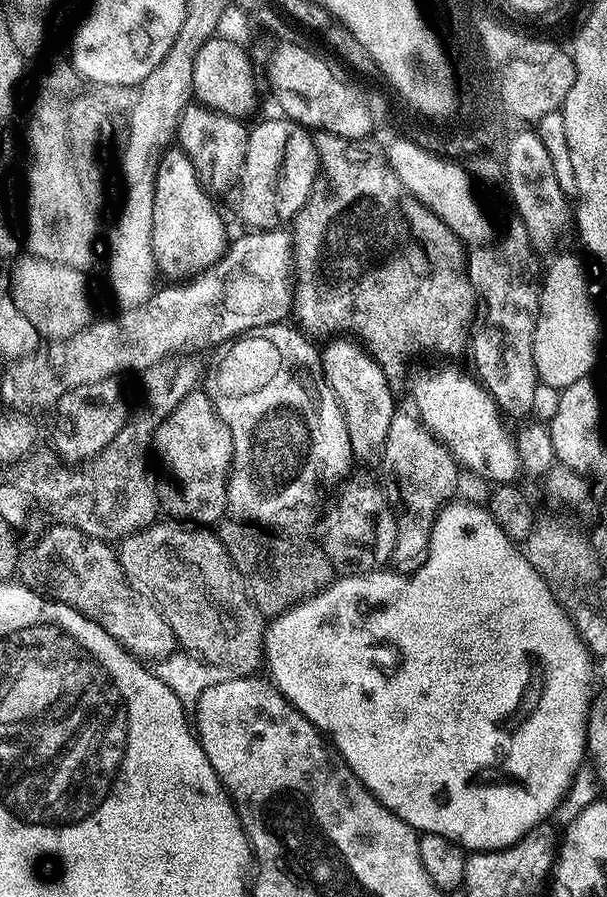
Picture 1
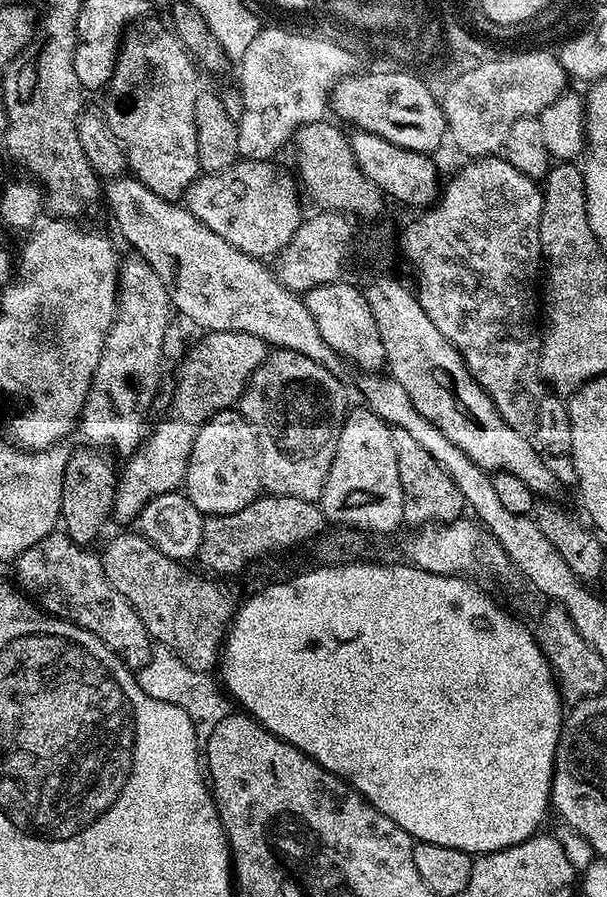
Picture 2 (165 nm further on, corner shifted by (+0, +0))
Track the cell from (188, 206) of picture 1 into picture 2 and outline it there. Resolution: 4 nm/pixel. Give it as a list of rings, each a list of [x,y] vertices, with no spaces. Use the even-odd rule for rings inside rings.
[[[160,32],[157,36],[132,36],[119,45],[116,66],[102,92],[102,113],[108,131],[123,145],[131,175],[163,200],[176,202],[187,193],[202,169],[198,162],[198,138],[194,126],[197,65],[189,49],[173,36],[168,32]]]

